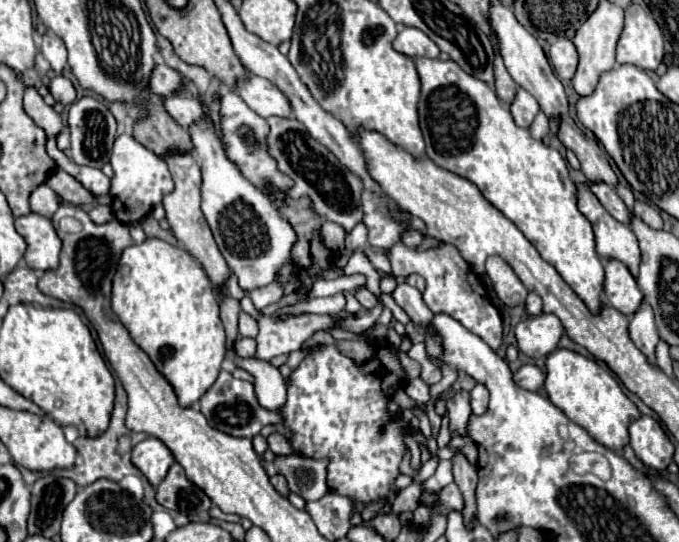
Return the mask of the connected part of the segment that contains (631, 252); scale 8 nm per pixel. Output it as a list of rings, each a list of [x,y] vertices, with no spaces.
[[[577,183],[577,205],[579,211],[587,217],[587,221],[593,225],[595,243],[597,243],[597,255],[603,261],[617,259],[629,267],[629,271],[637,277],[639,275],[639,243],[635,233],[619,221],[615,221],[599,201],[595,201],[595,195],[591,189],[587,189],[587,183]]]

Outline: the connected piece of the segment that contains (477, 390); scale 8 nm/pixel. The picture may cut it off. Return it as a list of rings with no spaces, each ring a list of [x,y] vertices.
[[[475,385],[471,391],[471,409],[475,415],[483,415],[487,411],[487,401],[489,401],[489,393],[485,385]]]

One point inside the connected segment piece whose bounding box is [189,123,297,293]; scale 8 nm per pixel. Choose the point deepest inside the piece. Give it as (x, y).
(234, 208)

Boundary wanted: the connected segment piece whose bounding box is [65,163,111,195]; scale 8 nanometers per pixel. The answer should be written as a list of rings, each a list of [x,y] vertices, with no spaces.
[[[69,163],[69,165],[65,167],[65,171],[67,171],[69,175],[73,175],[77,181],[81,181],[83,187],[89,189],[93,195],[105,195],[105,193],[109,193],[111,181],[109,181],[109,177],[107,177],[101,169],[81,167],[81,165]]]

